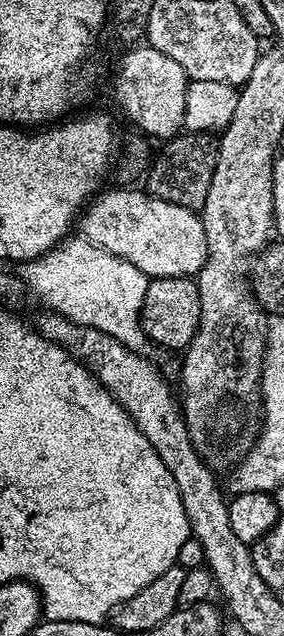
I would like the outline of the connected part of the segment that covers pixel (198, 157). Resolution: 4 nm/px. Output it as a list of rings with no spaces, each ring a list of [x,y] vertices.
[[[182,133],[174,135],[164,144],[165,147],[157,156],[152,156],[147,167],[149,185],[147,191],[155,198],[174,202],[175,205],[200,212],[207,201],[207,193],[211,189],[211,181],[217,164],[217,143],[209,140],[205,133]]]

